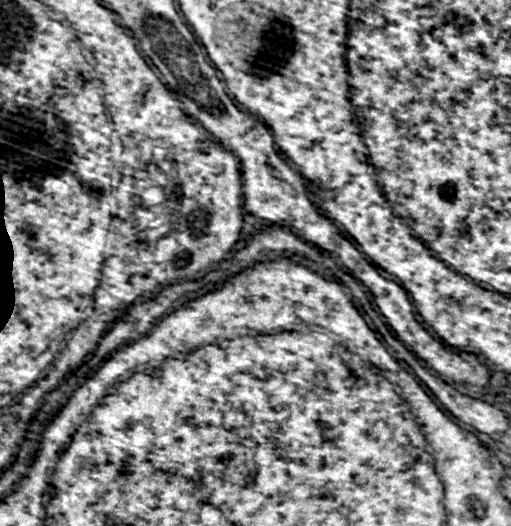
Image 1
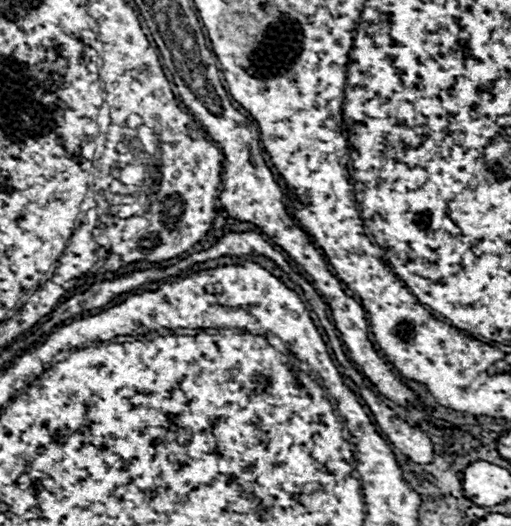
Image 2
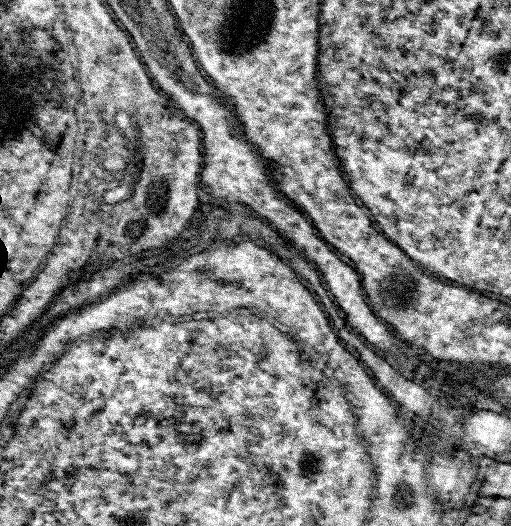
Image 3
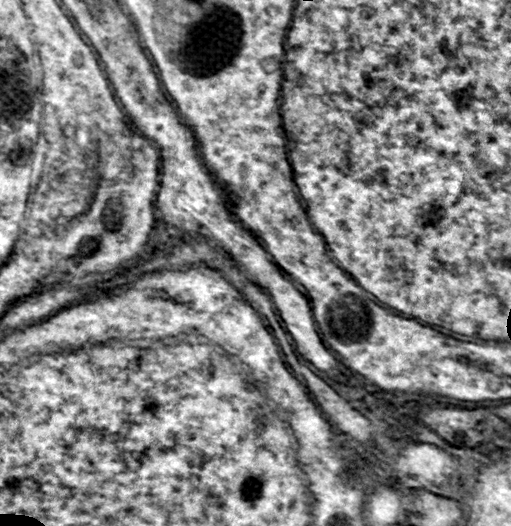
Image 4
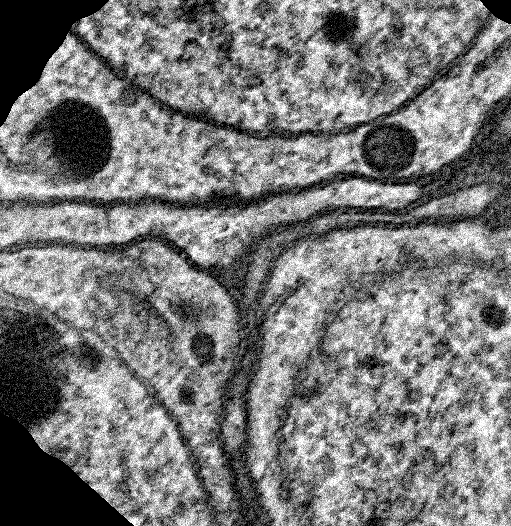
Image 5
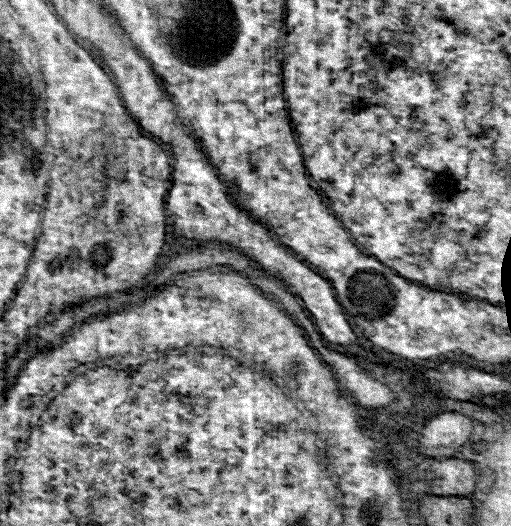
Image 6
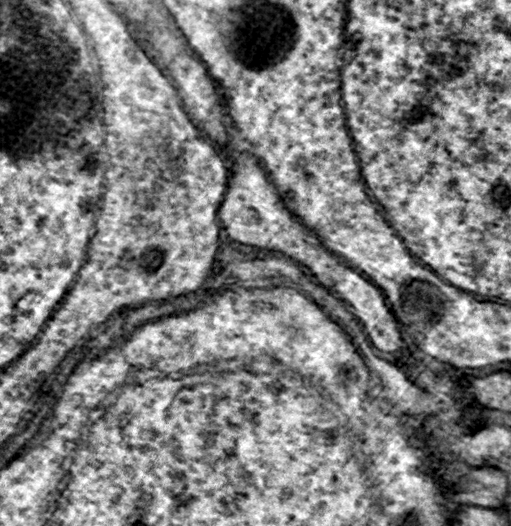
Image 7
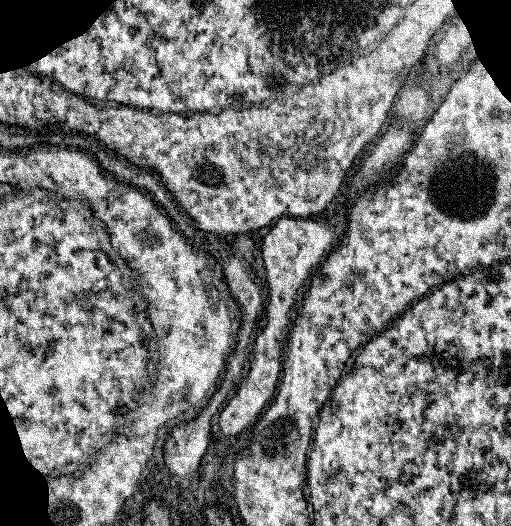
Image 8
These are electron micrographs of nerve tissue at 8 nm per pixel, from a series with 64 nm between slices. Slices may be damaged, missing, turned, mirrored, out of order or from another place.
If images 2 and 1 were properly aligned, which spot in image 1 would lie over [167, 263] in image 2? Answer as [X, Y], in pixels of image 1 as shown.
[203, 279]

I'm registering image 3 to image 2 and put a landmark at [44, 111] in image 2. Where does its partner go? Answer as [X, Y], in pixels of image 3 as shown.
[20, 105]

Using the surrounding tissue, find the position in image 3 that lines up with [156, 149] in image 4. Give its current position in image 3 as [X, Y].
[196, 131]

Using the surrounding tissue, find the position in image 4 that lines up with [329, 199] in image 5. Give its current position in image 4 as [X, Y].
[275, 291]

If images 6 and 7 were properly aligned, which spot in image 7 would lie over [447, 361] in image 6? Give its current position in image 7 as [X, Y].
[497, 372]

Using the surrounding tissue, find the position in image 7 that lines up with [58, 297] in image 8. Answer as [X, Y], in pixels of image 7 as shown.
[202, 449]

